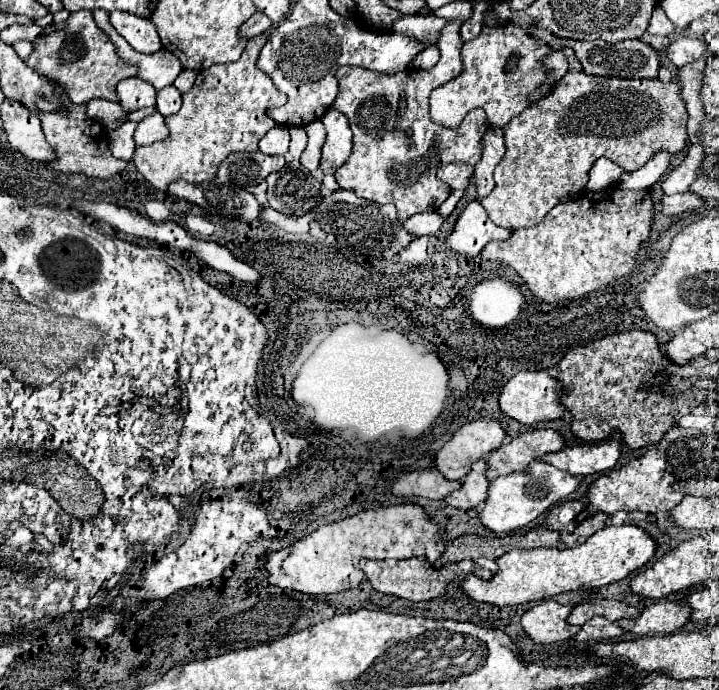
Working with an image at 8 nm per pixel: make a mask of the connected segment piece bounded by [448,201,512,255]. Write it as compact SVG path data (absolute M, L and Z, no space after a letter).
M478 201L468 203L468 207L460 213L454 233L450 235L450 247L456 253L464 255L480 255L486 243L494 239L508 239L512 235L510 229L502 229L494 225L488 217L486 211Z

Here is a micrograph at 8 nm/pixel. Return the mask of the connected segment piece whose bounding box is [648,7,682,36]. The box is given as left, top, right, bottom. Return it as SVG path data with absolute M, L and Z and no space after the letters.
M656 7L652 14L652 19L650 19L650 25L648 25L648 33L652 35L674 35L678 34L682 31L682 29L678 29L678 27L674 27L674 25L670 25L670 21L662 13L662 9L660 7Z

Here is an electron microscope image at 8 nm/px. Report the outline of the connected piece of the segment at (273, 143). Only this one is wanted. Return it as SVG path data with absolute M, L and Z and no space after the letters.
M278 125L278 127L272 127L270 133L266 133L266 137L258 141L258 149L266 155L286 155L288 143L290 143L288 127Z

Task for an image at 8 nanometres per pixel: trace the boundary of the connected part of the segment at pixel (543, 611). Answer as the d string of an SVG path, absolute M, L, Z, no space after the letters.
M542 601L522 615L522 629L536 643L556 643L570 639L578 633L578 627L566 623L570 607L556 601Z

